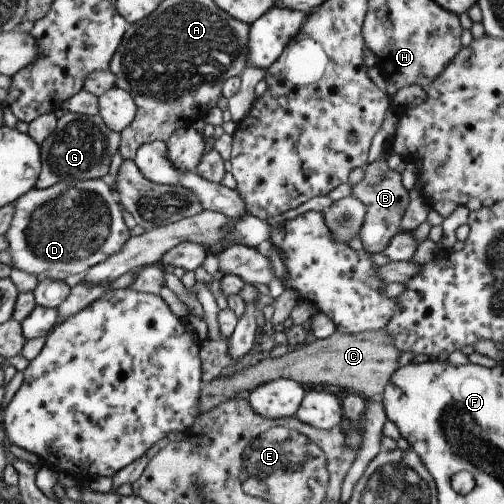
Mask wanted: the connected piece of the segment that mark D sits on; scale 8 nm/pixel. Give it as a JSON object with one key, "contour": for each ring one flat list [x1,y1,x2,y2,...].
{"contour":[[105,179,60,180,44,189,35,188,17,197,14,213,8,229,4,232,8,242,11,268,16,268,39,276,41,272,60,272,79,274,89,267,103,262,108,256,117,252,130,237,129,229,123,223,116,196,109,189]]}

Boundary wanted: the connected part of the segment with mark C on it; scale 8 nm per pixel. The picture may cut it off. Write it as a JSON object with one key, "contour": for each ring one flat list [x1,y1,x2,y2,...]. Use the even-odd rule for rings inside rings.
{"contour":[[385,329,360,333,340,333,333,331,331,336,315,339,302,348,286,352,283,356,270,359,267,357,256,365,240,372,227,370,208,384,203,384,199,393,199,414,211,410,223,401,227,401,241,390,251,392,256,386,275,379,291,379,304,387,305,384,332,384,357,393,366,400,380,398,389,377,397,370,399,351,394,347,392,338]]}

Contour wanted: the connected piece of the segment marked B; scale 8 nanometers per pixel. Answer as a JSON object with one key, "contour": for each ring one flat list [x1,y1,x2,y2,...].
{"contour":[[379,157,365,164,363,178,351,186,351,196,365,207,362,225,357,232,362,248,370,254,384,252,387,243,400,230,400,218,410,201,407,196,408,190,401,184,400,174,389,169,385,162,385,157]]}

